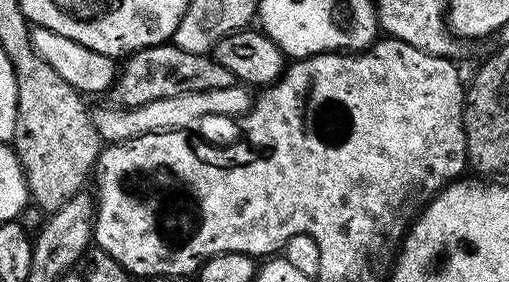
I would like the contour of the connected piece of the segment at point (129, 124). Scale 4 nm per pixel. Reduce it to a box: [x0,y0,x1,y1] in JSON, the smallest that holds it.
[91,82,254,142]

